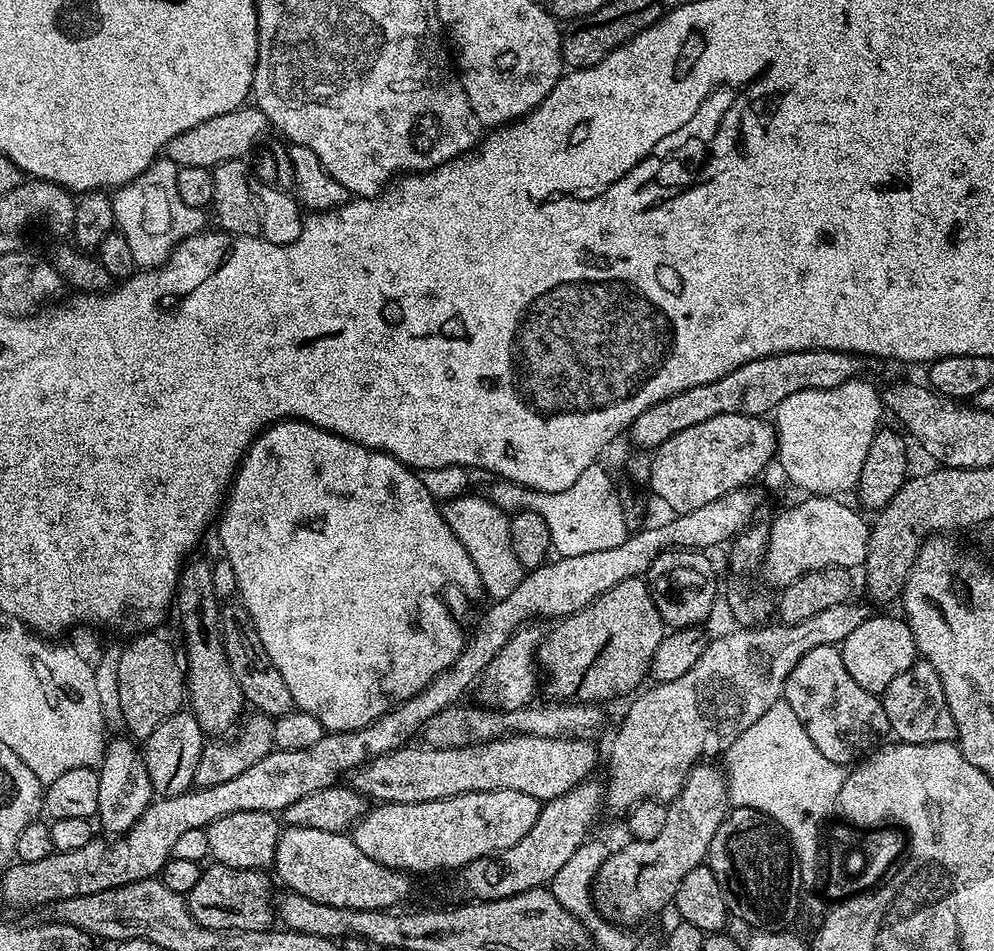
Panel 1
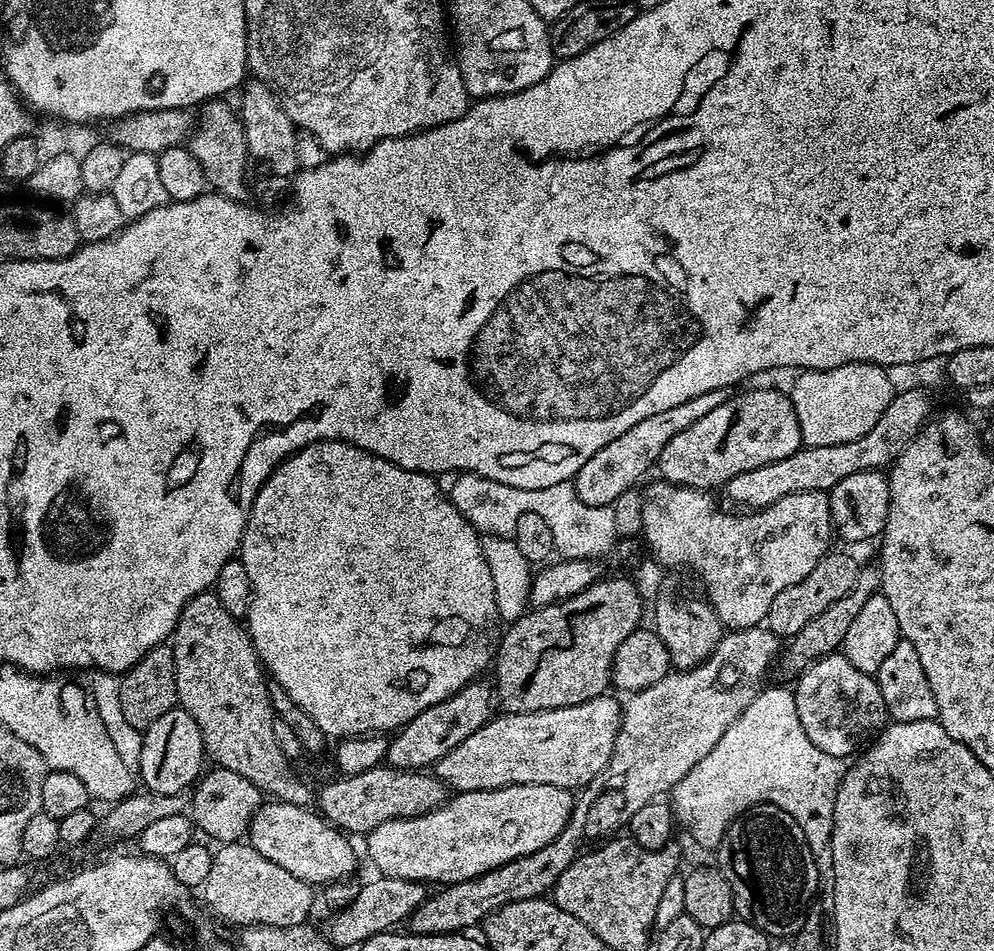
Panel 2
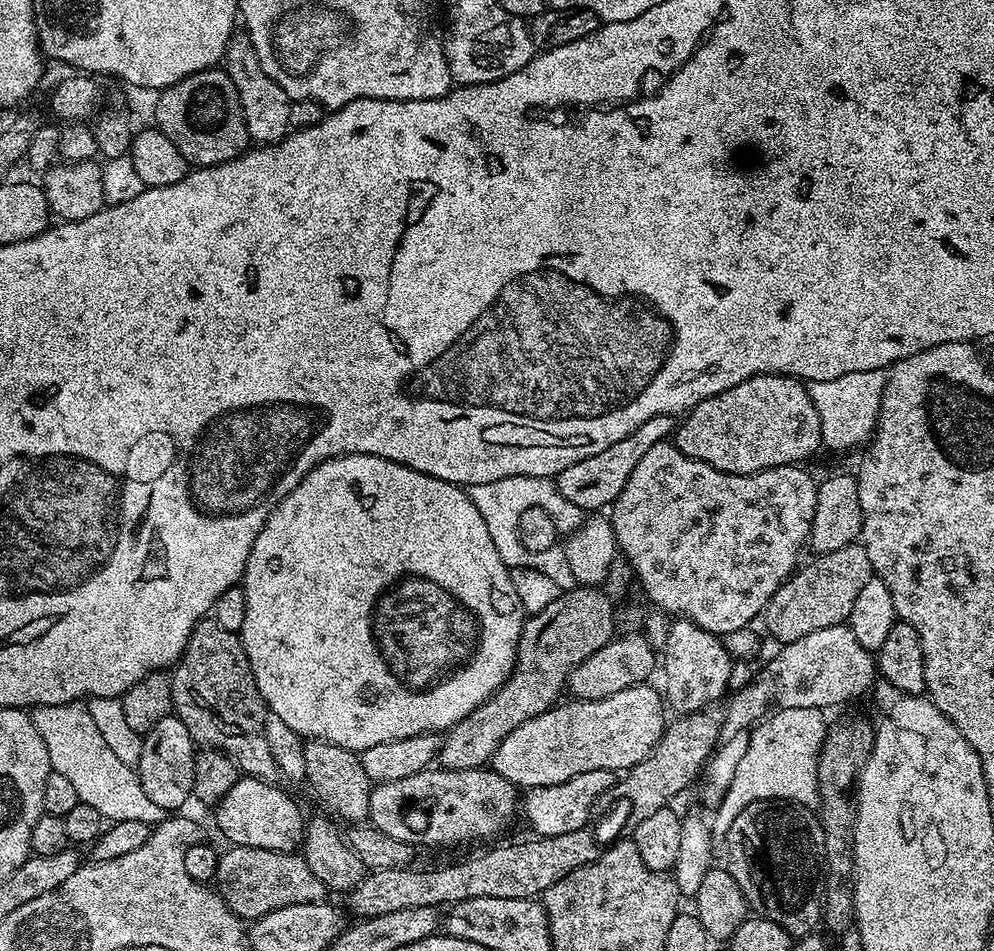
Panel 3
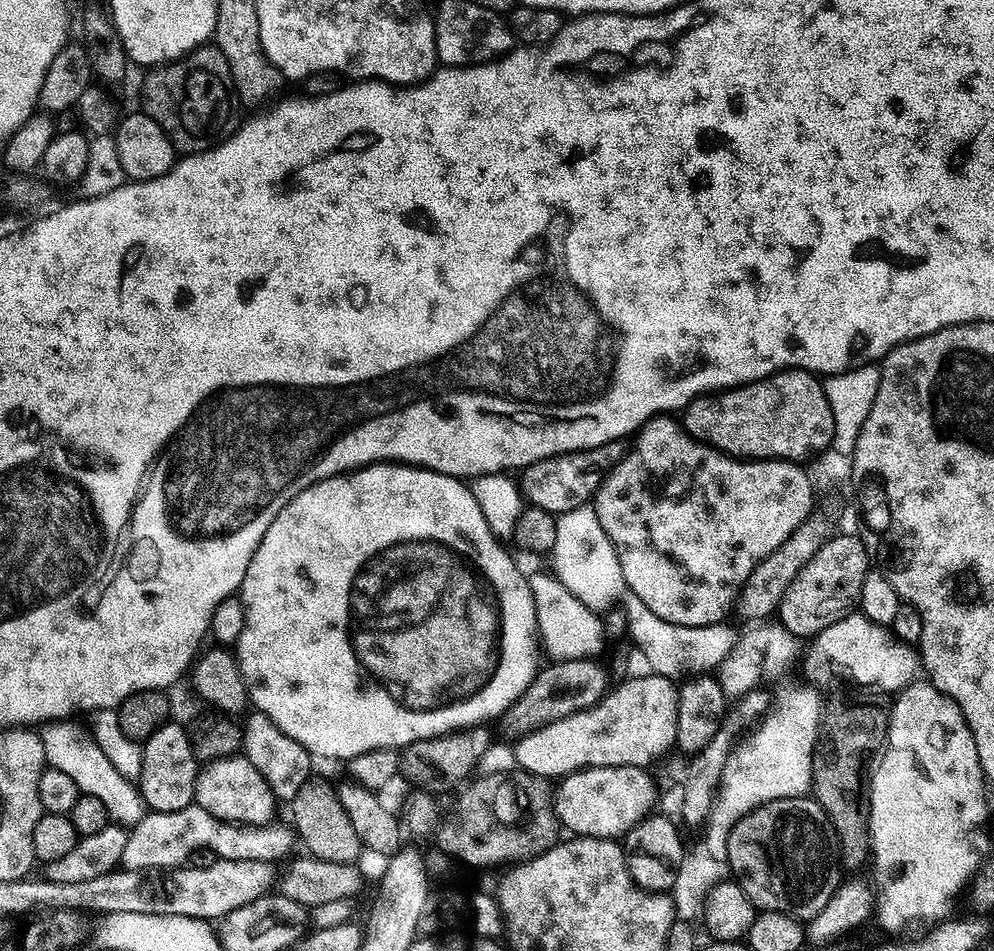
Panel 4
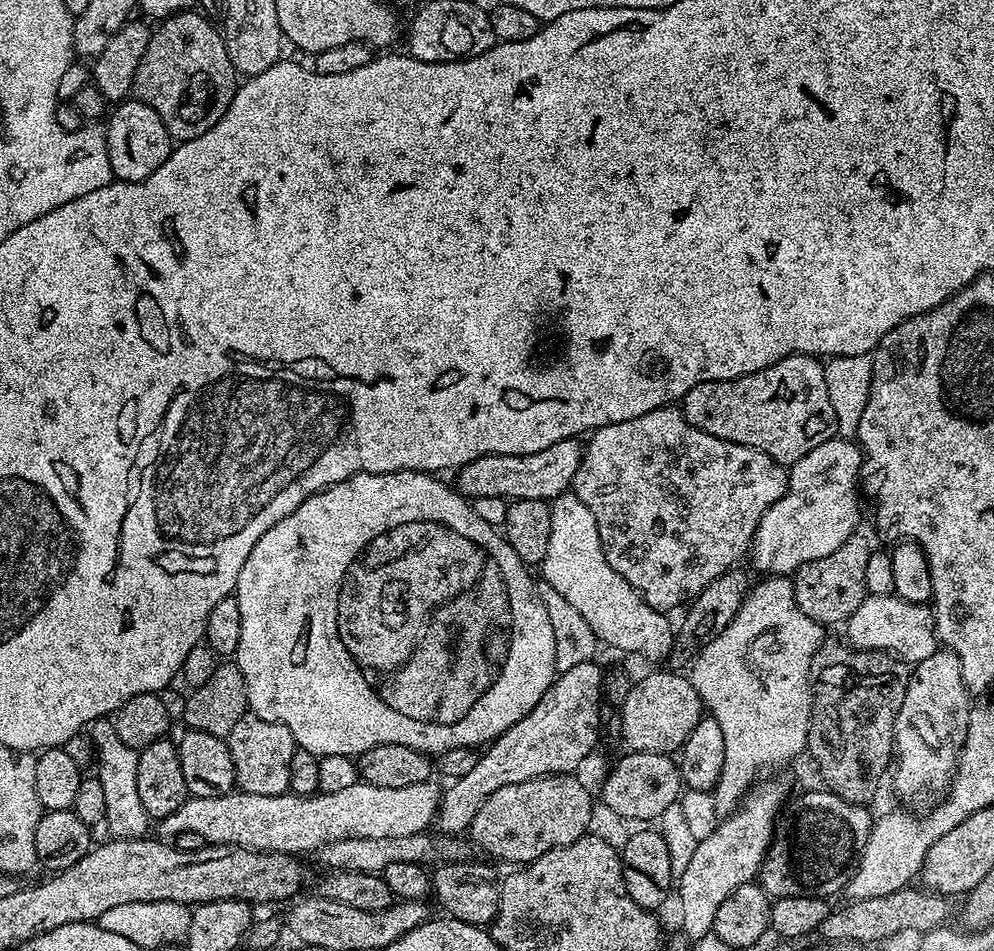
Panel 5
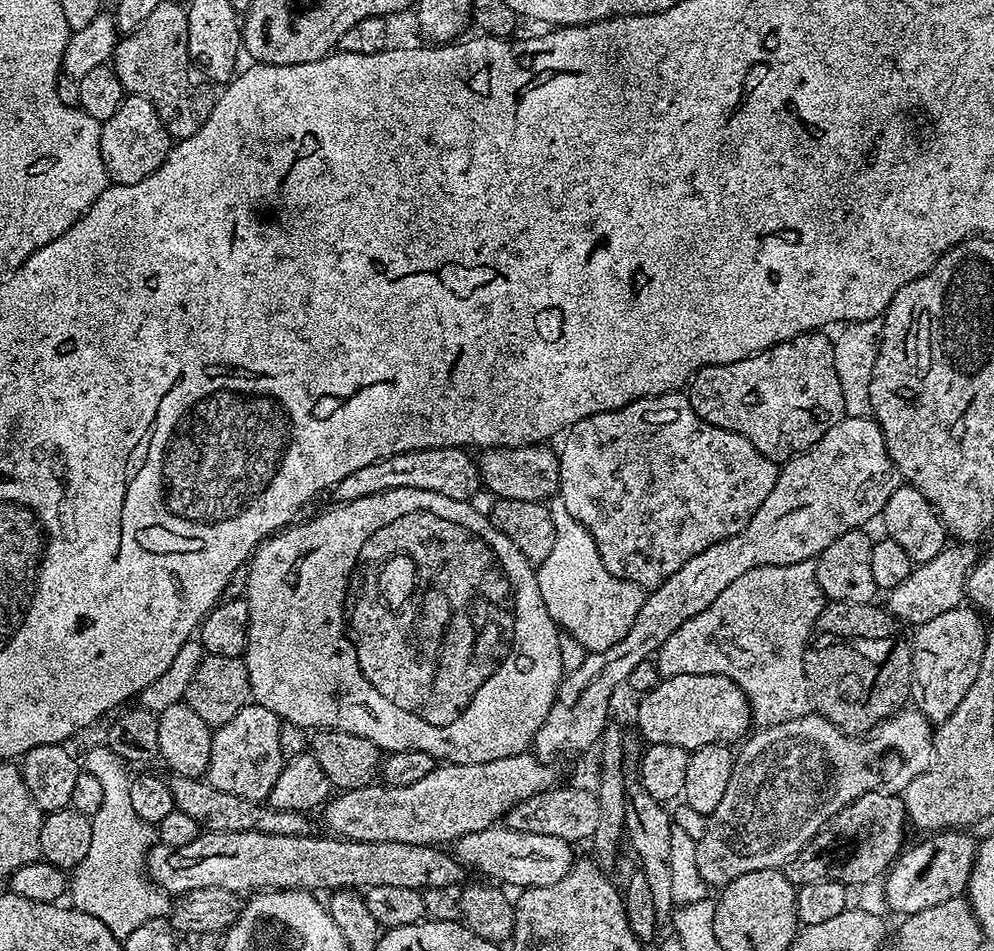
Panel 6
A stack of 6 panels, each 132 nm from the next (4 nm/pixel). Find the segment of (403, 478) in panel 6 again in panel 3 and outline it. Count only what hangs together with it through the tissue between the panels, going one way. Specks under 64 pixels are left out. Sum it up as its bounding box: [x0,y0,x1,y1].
[554,416,674,510]

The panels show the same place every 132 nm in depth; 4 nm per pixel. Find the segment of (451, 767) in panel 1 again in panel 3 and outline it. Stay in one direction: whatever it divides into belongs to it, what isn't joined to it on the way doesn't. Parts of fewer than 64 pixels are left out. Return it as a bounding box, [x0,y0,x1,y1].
[492,682,666,790]

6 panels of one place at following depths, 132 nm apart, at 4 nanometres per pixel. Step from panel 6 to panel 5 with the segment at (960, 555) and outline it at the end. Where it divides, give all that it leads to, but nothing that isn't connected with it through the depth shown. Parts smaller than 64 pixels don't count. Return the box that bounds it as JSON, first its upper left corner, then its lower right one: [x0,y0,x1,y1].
[846,594,938,666]

